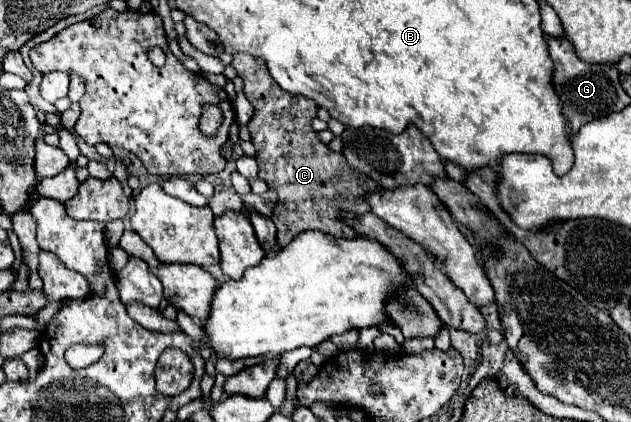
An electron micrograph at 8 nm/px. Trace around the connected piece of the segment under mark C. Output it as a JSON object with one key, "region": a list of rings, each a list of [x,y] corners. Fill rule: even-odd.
{"region":[[[236,54],[232,66],[238,74],[246,74],[244,94],[254,106],[248,130],[258,152],[258,176],[278,194],[278,204],[272,214],[272,222],[278,228],[278,246],[284,248],[292,236],[298,236],[304,230],[322,230],[334,236],[356,236],[350,226],[344,226],[344,222],[338,220],[338,210],[352,210],[358,214],[368,212],[364,192],[378,188],[378,182],[350,168],[342,152],[334,154],[318,140],[318,134],[310,126],[310,120],[316,116],[316,102],[306,96],[284,92],[276,80],[272,80],[264,60]],[[284,136],[292,136],[292,140],[284,140]]]}

